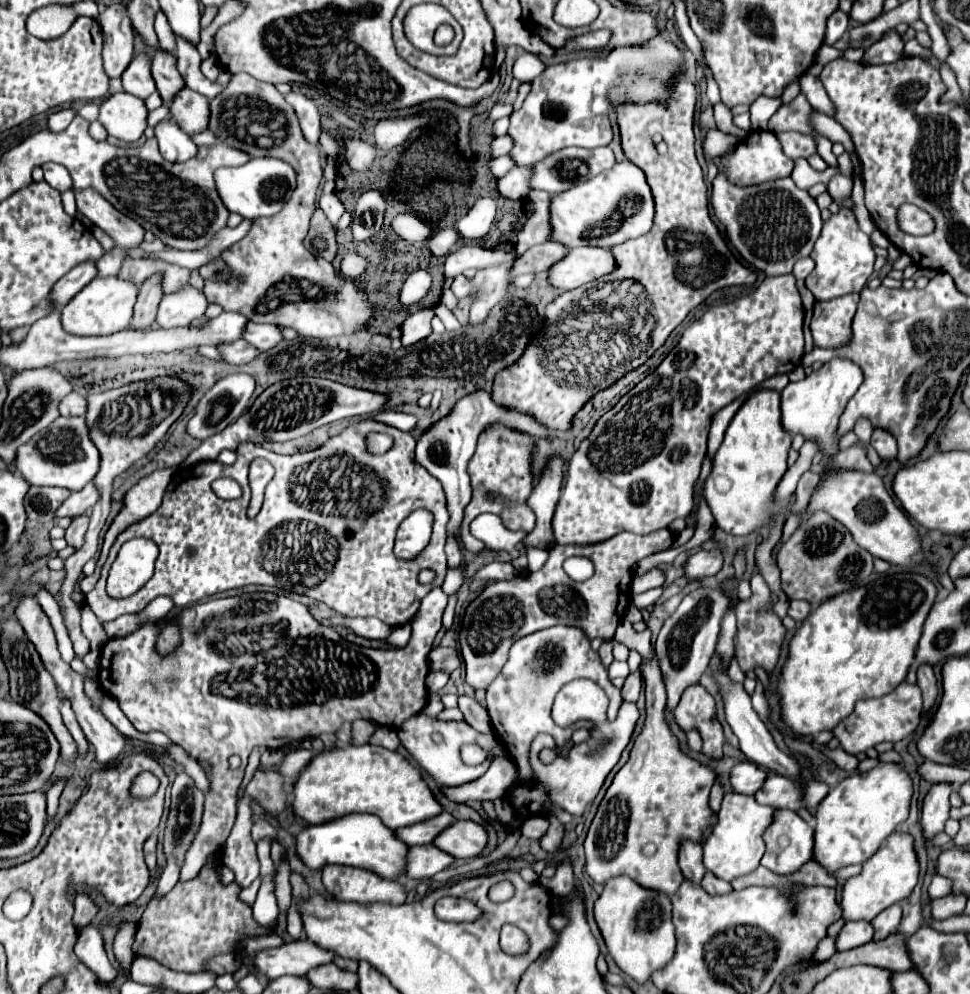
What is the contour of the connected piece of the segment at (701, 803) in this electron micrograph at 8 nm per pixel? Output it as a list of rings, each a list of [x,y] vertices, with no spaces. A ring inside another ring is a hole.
[[[657,659],[643,661],[641,669],[647,697],[645,725],[631,749],[629,761],[613,777],[589,827],[585,869],[599,885],[617,875],[629,875],[643,889],[661,891],[671,897],[685,879],[677,857],[681,843],[703,843],[719,823],[717,813],[709,807],[709,793],[717,775],[709,765],[689,757],[681,749],[679,737],[671,731],[665,719],[667,695]]]

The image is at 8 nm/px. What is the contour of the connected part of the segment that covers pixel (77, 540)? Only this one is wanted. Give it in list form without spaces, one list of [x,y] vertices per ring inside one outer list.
[[[81,515],[81,517],[75,517],[73,523],[67,527],[65,539],[67,539],[67,543],[73,545],[75,549],[79,549],[79,547],[83,545],[83,535],[85,535],[85,531],[87,531],[87,527],[89,527],[89,521],[91,521],[91,517]]]

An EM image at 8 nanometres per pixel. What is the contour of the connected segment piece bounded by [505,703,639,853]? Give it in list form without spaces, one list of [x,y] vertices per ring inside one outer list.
[[[623,703],[619,709],[619,715],[613,723],[605,723],[605,719],[599,719],[595,721],[595,727],[591,729],[591,739],[587,743],[581,743],[581,745],[573,745],[569,751],[567,751],[567,757],[557,757],[553,763],[543,763],[539,759],[539,752],[543,748],[554,749],[556,746],[553,737],[548,734],[540,734],[531,744],[531,765],[533,765],[533,771],[537,771],[537,783],[519,783],[505,799],[513,805],[515,811],[519,811],[521,817],[533,817],[533,815],[541,815],[545,813],[551,821],[547,833],[541,837],[541,847],[549,853],[557,851],[559,843],[561,843],[561,837],[563,837],[563,825],[545,811],[545,805],[547,803],[557,803],[561,805],[565,811],[569,811],[571,815],[583,815],[585,807],[597,797],[605,777],[609,775],[609,771],[617,765],[619,757],[621,757],[621,751],[627,747],[631,735],[633,735],[633,729],[635,729],[635,723],[639,719],[639,709],[635,703]]]

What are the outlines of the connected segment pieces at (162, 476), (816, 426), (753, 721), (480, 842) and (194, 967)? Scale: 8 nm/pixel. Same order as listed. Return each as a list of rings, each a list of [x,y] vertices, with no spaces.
[[[163,469],[163,471],[155,471],[153,475],[141,479],[127,495],[125,495],[125,501],[123,501],[123,509],[121,513],[115,517],[115,521],[111,523],[107,535],[105,535],[105,541],[103,541],[103,549],[101,549],[101,555],[99,555],[99,561],[97,561],[97,569],[93,575],[87,575],[79,581],[79,589],[81,593],[89,593],[89,589],[95,587],[97,579],[99,579],[99,573],[101,573],[101,567],[107,559],[107,553],[111,549],[111,545],[115,543],[117,535],[121,531],[125,531],[127,527],[131,527],[133,523],[139,523],[143,521],[147,515],[153,515],[161,503],[161,497],[167,489],[167,483],[173,475],[173,469]]]
[[[835,357],[829,363],[821,365],[821,369],[807,375],[803,381],[789,383],[781,391],[781,421],[783,427],[791,433],[803,433],[805,439],[819,441],[821,453],[827,459],[833,459],[837,453],[837,423],[839,417],[849,403],[849,399],[857,393],[863,383],[863,369],[845,357]]]
[[[713,653],[711,655],[711,661],[709,661],[709,673],[713,677],[713,681],[719,685],[719,693],[721,693],[721,699],[723,699],[723,707],[725,707],[725,719],[727,723],[731,725],[733,733],[739,737],[739,747],[741,751],[757,765],[769,769],[769,771],[777,771],[781,775],[789,775],[791,779],[801,779],[797,777],[797,761],[793,761],[791,757],[787,757],[783,751],[777,749],[771,733],[767,731],[765,723],[759,719],[759,715],[755,713],[755,709],[751,707],[751,695],[743,689],[743,683],[737,683],[729,677],[729,667],[725,665],[723,657],[719,653]]]
[[[457,821],[453,827],[447,827],[433,845],[441,847],[453,857],[473,859],[479,857],[487,847],[487,831],[475,821]]]
[[[213,853],[197,877],[191,881],[177,881],[167,895],[149,901],[133,941],[135,957],[155,959],[173,971],[201,973],[211,957],[235,953],[249,937],[275,933],[277,925],[263,927],[253,919],[251,907],[239,899],[241,887],[235,881],[225,885],[217,873],[219,867],[221,859]]]

